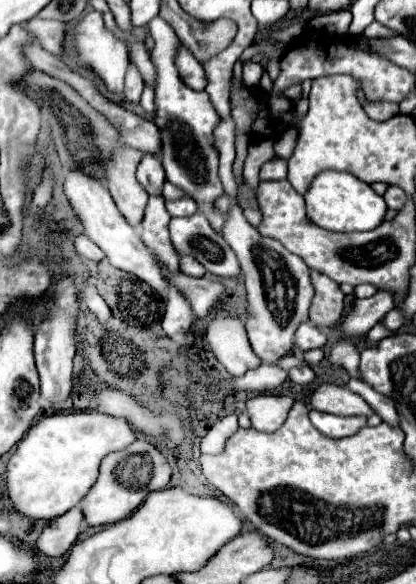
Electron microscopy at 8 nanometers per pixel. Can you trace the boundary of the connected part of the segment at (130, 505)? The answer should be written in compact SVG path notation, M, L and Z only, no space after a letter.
M136 440L134 444L126 446L120 452L112 452L102 460L98 482L90 488L90 492L80 502L84 518L88 526L102 526L114 524L122 518L128 518L142 502L148 498L150 492L162 490L168 486L172 476L172 466L162 456L162 452L148 440Z

